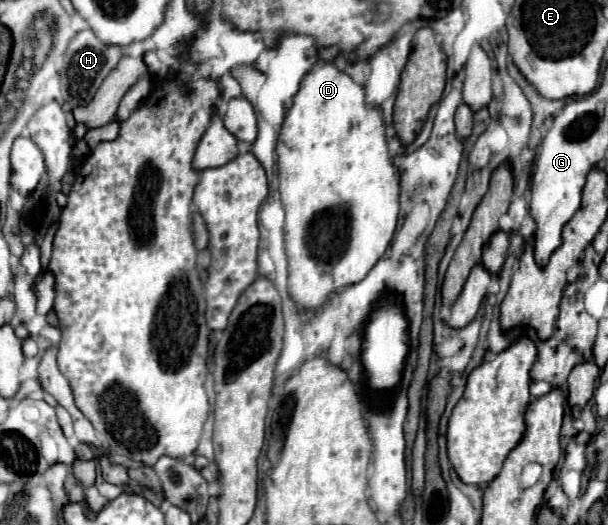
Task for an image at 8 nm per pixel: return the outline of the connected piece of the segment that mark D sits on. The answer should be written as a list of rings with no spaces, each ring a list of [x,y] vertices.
[[[319,59],[305,73],[293,105],[287,109],[275,151],[279,195],[285,209],[289,293],[297,307],[317,309],[339,287],[359,283],[387,251],[399,219],[401,173],[387,149],[381,109],[367,105],[365,87],[337,69],[333,59]]]

